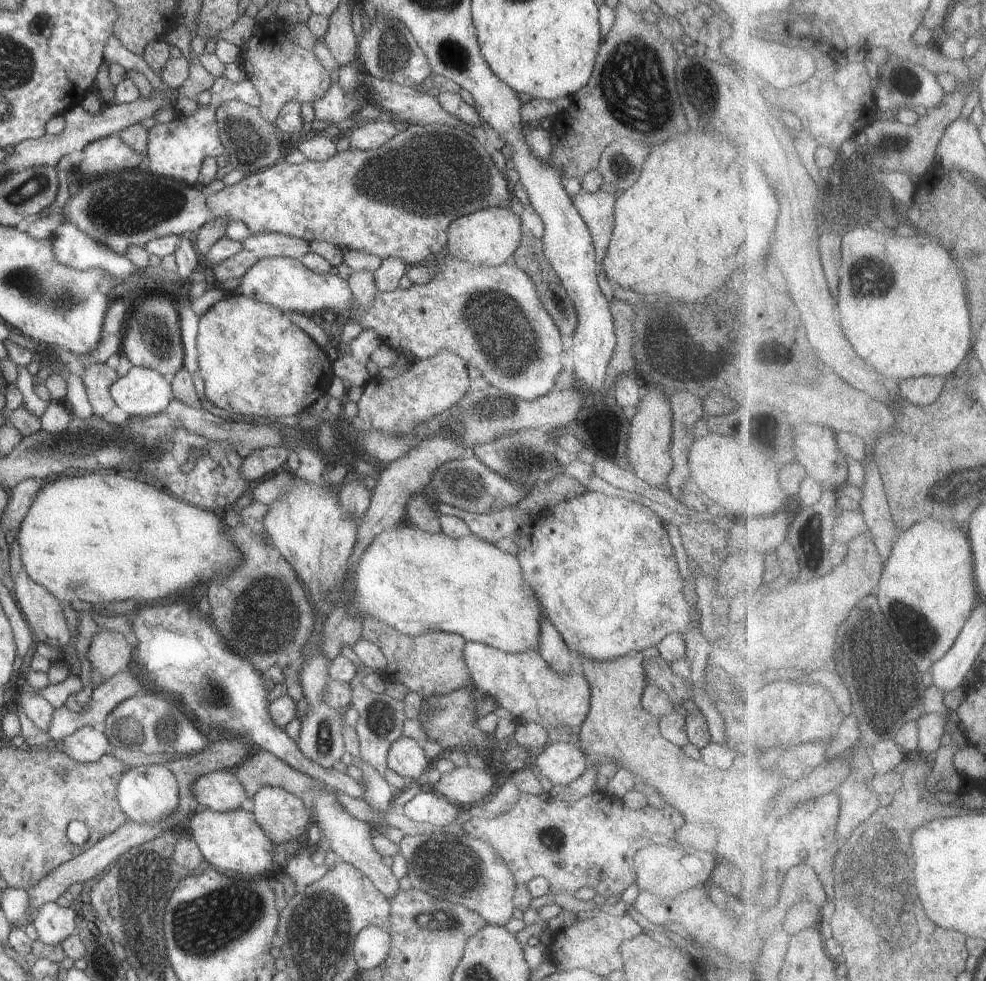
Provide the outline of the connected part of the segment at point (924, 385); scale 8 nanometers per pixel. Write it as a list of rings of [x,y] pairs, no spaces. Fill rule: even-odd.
[[[928,375],[903,380],[896,386],[900,389],[902,396],[906,397],[910,402],[927,407],[933,405],[940,398],[948,380],[948,377]]]

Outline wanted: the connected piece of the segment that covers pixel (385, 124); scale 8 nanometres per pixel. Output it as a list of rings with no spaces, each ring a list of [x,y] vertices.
[[[386,118],[368,122],[356,128],[350,136],[351,146],[361,151],[369,151],[384,146],[398,134],[396,126]]]

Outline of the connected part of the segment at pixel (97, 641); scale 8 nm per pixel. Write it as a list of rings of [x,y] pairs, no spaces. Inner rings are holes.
[[[99,629],[92,638],[87,658],[103,683],[130,665],[132,642],[122,633]]]

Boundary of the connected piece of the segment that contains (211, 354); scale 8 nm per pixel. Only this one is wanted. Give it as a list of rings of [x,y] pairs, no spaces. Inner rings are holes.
[[[231,293],[199,318],[197,354],[206,398],[212,402],[215,411],[233,418],[269,422],[271,418],[298,415],[327,393],[335,376],[329,356],[307,333],[292,323],[289,313]]]

